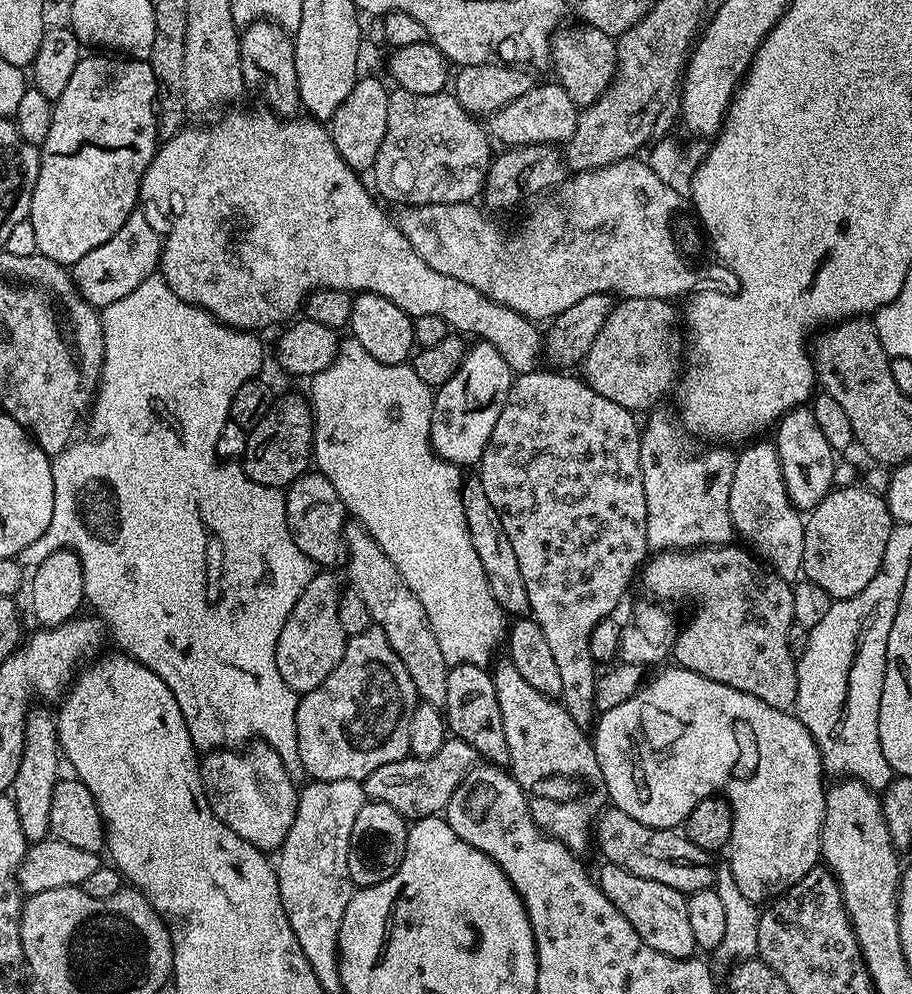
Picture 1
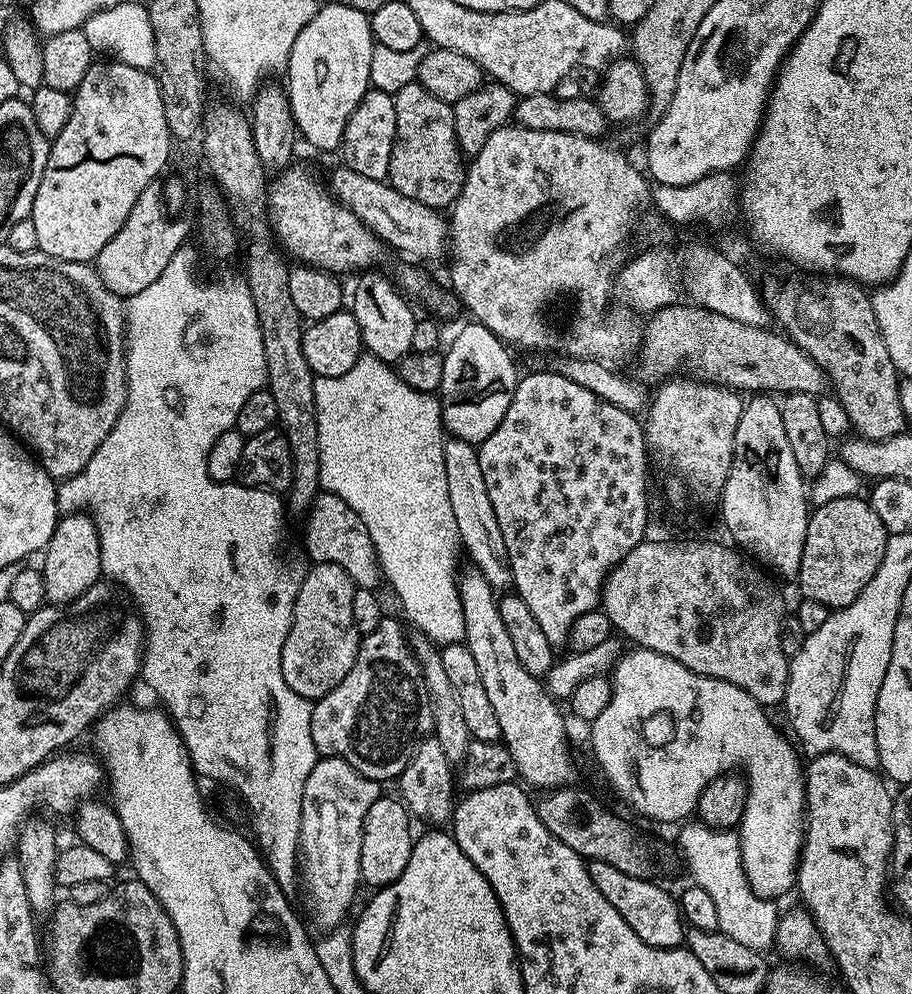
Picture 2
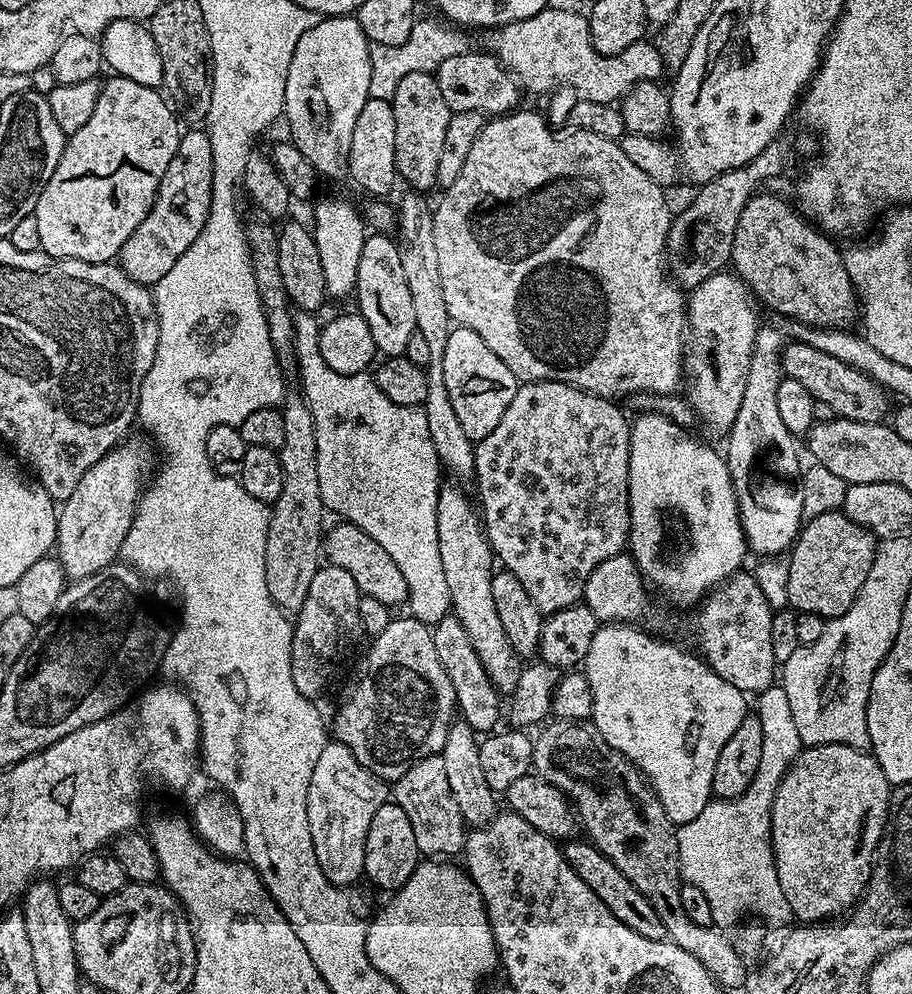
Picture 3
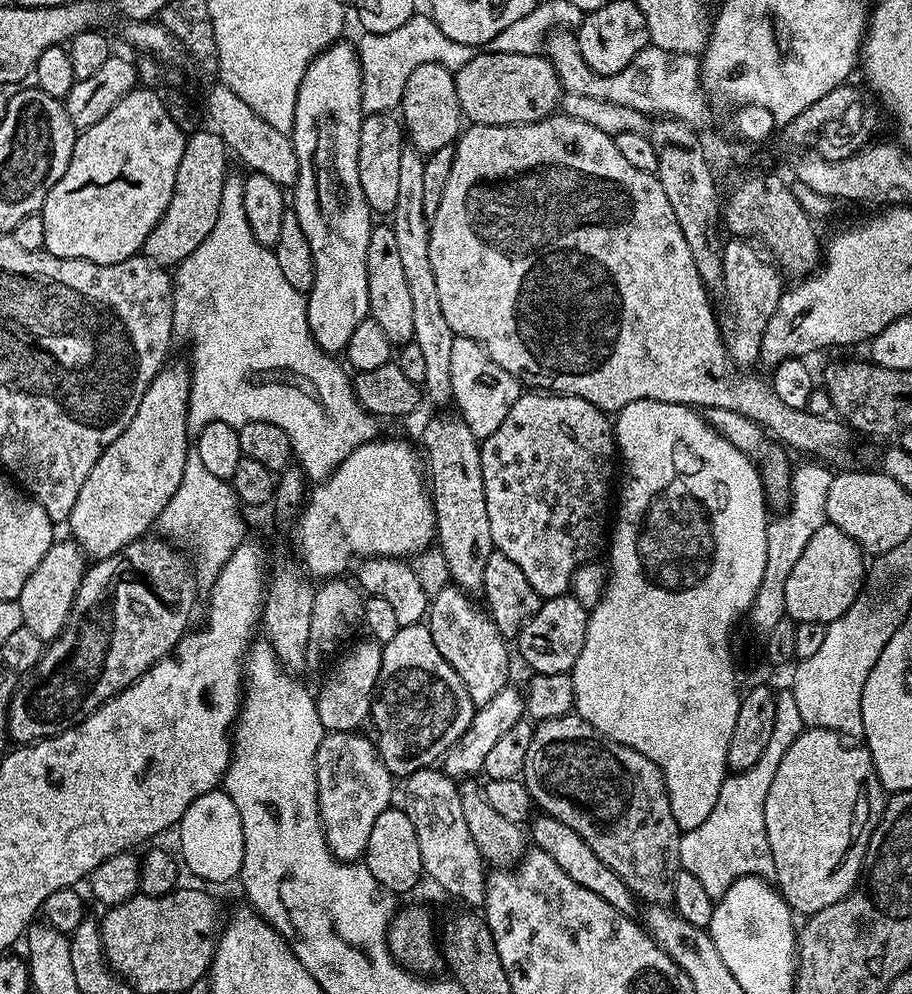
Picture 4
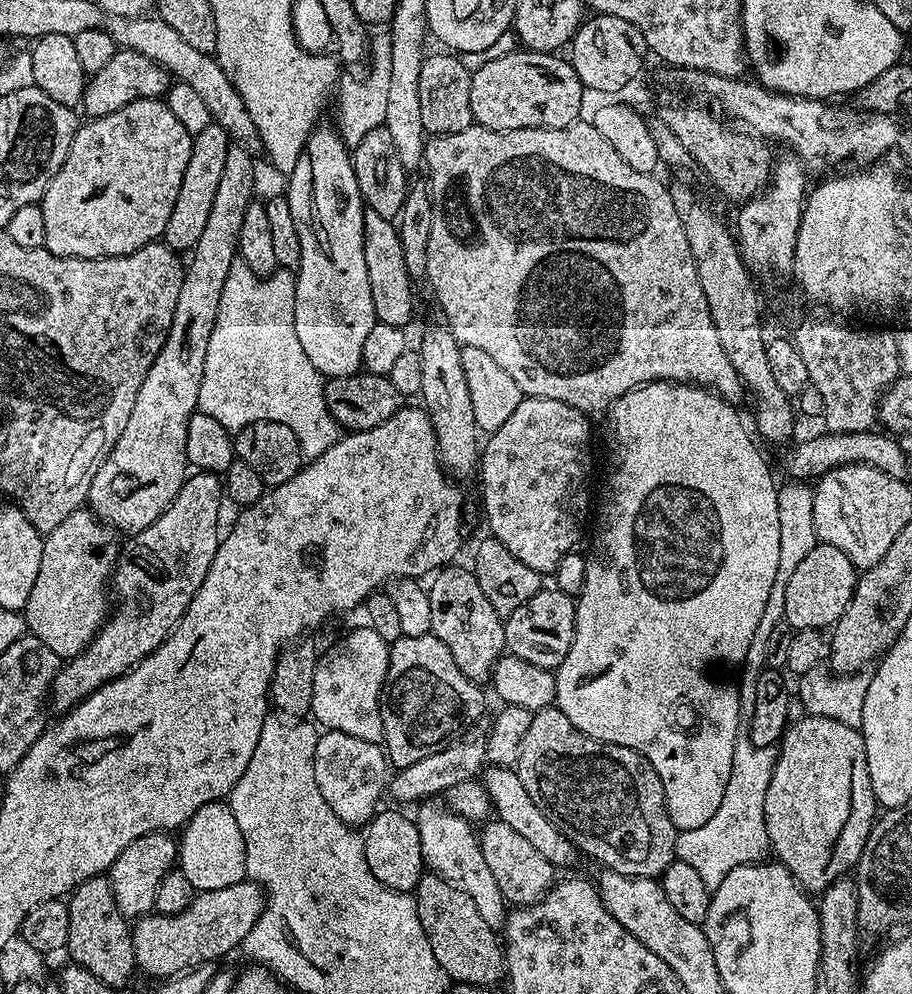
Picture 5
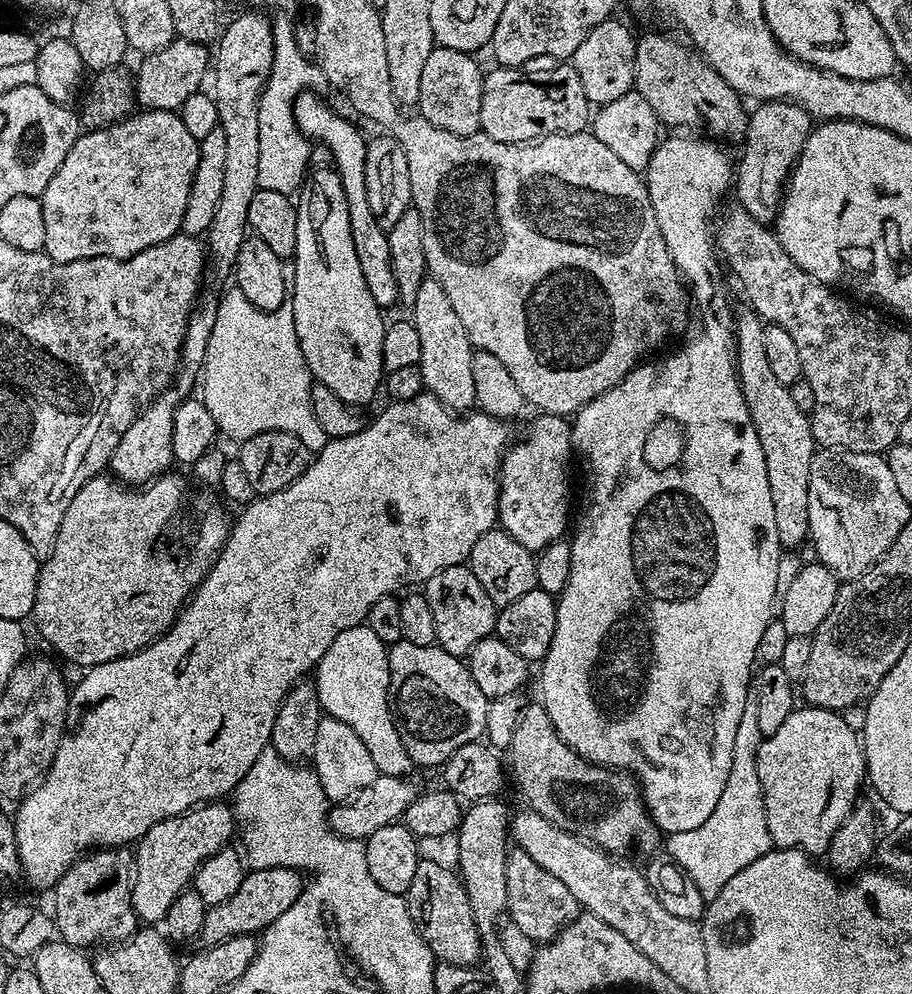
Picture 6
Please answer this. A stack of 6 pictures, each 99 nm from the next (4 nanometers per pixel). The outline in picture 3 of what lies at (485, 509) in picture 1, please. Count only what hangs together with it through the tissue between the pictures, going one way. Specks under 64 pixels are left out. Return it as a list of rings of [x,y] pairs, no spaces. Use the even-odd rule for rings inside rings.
[[[416,190],[405,191],[405,196],[398,203],[398,243],[402,254],[402,271],[406,274],[406,283],[410,289],[410,299],[414,305],[414,318],[416,319],[416,331],[420,332],[426,343],[430,346],[430,362],[427,366],[428,389],[426,398],[422,405],[426,414],[426,422],[430,425],[430,438],[434,442],[434,450],[438,450],[438,458],[445,469],[457,472],[460,476],[471,477],[476,471],[476,444],[468,435],[466,430],[462,430],[462,422],[458,422],[458,413],[454,411],[453,404],[450,403],[450,394],[446,390],[444,381],[443,358],[446,350],[446,338],[450,338],[453,330],[452,319],[446,310],[446,298],[442,298],[442,277],[438,271],[438,253],[436,243],[434,243],[434,222],[432,221],[433,209],[428,208],[427,195]]]

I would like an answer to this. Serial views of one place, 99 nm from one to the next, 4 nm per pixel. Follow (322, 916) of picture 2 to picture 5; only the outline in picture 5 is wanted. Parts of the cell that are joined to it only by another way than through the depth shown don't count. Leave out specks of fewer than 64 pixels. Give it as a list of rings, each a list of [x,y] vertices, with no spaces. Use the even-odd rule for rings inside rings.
[[[325,731],[314,750],[314,778],[318,782],[318,790],[322,790],[322,798],[326,798],[326,806],[330,806],[330,810],[334,810],[334,814],[338,814],[338,818],[342,818],[344,824],[364,826],[381,807],[380,795],[383,792],[385,795],[386,785],[390,780],[390,765],[380,744],[354,738],[354,734]]]

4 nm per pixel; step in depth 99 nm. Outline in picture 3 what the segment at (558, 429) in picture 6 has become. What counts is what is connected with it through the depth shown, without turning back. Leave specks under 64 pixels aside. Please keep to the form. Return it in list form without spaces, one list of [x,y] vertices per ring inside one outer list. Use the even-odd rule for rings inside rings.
[[[533,380],[524,382],[517,387],[514,394],[514,402],[506,406],[506,414],[502,414],[502,422],[486,434],[476,444],[476,492],[478,497],[478,508],[482,513],[482,523],[484,533],[488,536],[488,541],[492,543],[492,550],[497,561],[500,560],[505,569],[522,582],[522,587],[526,589],[526,594],[530,594],[534,606],[538,606],[541,614],[551,614],[561,612],[564,608],[569,608],[581,603],[584,599],[584,587],[590,574],[606,558],[614,558],[618,553],[625,551],[628,543],[628,531],[630,530],[630,502],[628,501],[628,475],[630,474],[632,425],[629,417],[624,417],[624,412],[619,408],[619,403],[613,402],[606,396],[595,396],[593,392],[583,392],[580,388],[575,388],[562,382],[553,380]]]

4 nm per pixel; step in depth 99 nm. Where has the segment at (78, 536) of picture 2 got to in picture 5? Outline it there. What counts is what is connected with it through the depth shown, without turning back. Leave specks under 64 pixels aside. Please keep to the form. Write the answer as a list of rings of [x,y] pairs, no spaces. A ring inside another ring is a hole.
[[[229,146],[226,150],[226,166],[222,169],[222,178],[218,181],[218,190],[210,206],[210,219],[206,222],[206,230],[202,230],[202,238],[198,238],[196,247],[190,253],[192,261],[187,261],[182,290],[178,290],[178,306],[174,306],[174,322],[166,334],[166,342],[162,342],[162,350],[158,350],[158,358],[154,358],[142,382],[142,390],[138,390],[138,398],[134,398],[130,422],[126,422],[118,442],[114,442],[107,458],[95,468],[87,483],[87,507],[101,524],[111,526],[117,533],[131,534],[146,530],[146,526],[156,521],[168,509],[170,502],[174,502],[178,490],[182,490],[190,475],[186,458],[186,426],[198,410],[206,366],[206,346],[210,346],[210,334],[214,334],[214,322],[218,318],[218,306],[222,302],[222,290],[226,286],[230,266],[238,259],[238,230],[242,230],[246,206],[254,203],[256,164],[252,160],[255,160],[253,153],[242,147]]]

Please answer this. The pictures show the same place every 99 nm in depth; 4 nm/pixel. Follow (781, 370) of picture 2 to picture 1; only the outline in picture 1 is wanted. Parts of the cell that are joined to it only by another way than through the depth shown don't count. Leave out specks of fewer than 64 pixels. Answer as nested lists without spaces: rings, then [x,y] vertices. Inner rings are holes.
[[[630,297],[621,299],[613,307],[612,313],[602,322],[600,333],[590,346],[582,361],[582,379],[602,398],[618,402],[618,406],[628,408],[633,414],[640,414],[643,408],[651,409],[668,391],[673,391],[682,372],[682,336],[678,331],[678,308],[671,299]]]

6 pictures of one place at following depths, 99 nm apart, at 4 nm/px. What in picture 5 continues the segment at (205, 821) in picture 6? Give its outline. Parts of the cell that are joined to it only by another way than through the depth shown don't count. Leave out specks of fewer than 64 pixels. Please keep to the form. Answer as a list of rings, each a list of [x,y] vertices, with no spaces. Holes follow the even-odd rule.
[[[151,832],[126,846],[122,854],[112,863],[106,875],[110,890],[114,890],[114,902],[125,918],[147,916],[155,909],[158,886],[171,868],[178,864],[178,840],[175,835],[166,832]]]

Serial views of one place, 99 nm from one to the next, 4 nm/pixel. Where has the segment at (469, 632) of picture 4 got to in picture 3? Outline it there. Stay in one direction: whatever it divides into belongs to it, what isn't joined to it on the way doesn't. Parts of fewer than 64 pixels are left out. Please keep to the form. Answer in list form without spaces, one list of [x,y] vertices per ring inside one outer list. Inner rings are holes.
[[[451,614],[443,616],[439,622],[431,625],[431,629],[438,662],[442,662],[442,670],[446,670],[446,675],[450,677],[450,686],[454,686],[459,719],[465,720],[478,734],[491,733],[497,727],[496,722],[502,718],[502,696],[490,682],[482,662],[478,662],[478,654],[474,652],[470,634],[466,634],[462,622]]]

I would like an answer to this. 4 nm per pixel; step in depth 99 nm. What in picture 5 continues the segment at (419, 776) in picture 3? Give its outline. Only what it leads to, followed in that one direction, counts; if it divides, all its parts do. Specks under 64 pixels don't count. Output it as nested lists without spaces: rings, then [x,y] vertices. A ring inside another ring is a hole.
[[[436,798],[423,801],[416,810],[414,819],[422,842],[425,869],[429,873],[446,878],[446,882],[458,886],[458,890],[462,890],[462,894],[467,894],[474,901],[478,914],[482,914],[486,926],[497,930],[503,929],[504,920],[507,918],[510,908],[504,899],[502,890],[498,890],[498,882],[482,854],[480,838],[474,831],[473,825],[458,814],[451,812],[444,803]]]

